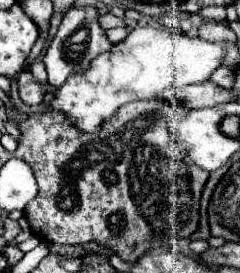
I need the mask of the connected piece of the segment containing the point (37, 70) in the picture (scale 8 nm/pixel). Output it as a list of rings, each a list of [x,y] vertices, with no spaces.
[[[38,61],[34,63],[31,67],[30,70],[32,74],[36,77],[36,79],[39,79],[39,82],[41,82],[45,87],[46,90],[50,93],[55,93],[55,88],[48,83],[47,81],[47,72],[45,71],[45,65],[44,63],[41,63],[43,61]]]

